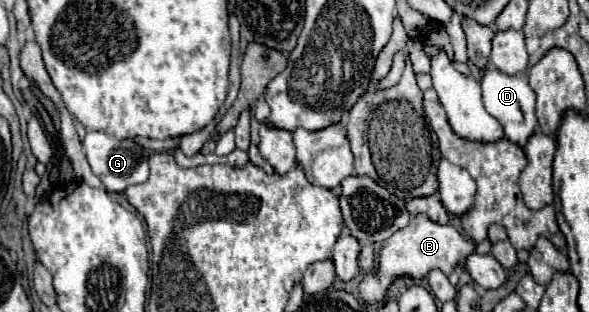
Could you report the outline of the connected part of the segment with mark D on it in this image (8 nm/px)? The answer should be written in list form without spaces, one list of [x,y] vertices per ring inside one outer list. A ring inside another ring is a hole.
[[[488,66],[480,84],[482,84],[482,100],[486,106],[486,112],[492,114],[502,124],[504,136],[508,140],[512,140],[518,146],[524,146],[536,128],[536,114],[534,114],[536,94],[532,92],[532,88],[528,84],[528,76],[526,74],[508,76],[508,74],[500,72],[498,68]]]

